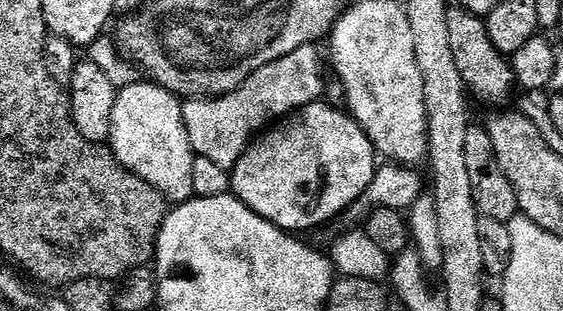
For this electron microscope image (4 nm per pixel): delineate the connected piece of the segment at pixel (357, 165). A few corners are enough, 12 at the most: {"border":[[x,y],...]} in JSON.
{"border":[[320,100],[264,129],[230,189],[288,232],[369,188],[375,146]]}

